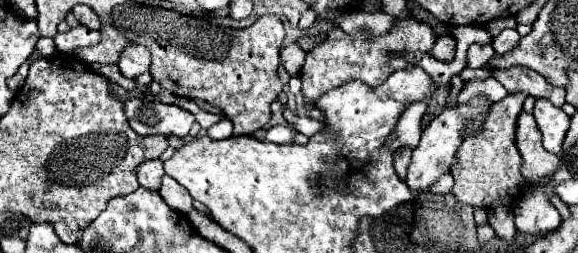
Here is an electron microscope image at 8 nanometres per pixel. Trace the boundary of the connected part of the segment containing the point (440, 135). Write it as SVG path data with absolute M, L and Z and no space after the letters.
M473 99L473 103L465 105L465 107L457 107L457 109L445 109L439 117L435 117L431 121L431 125L423 131L419 145L413 149L413 157L411 163L407 167L407 187L415 193L425 193L431 185L435 185L439 181L441 175L449 173L451 163L453 163L453 155L457 153L459 145L461 145L461 127L465 127L465 123L469 123L469 119L473 119L479 111L483 109L483 99Z

